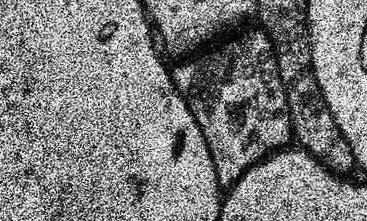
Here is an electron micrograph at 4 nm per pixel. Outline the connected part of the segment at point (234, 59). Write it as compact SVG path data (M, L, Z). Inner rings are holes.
M254 29L238 39L227 40L214 51L208 51L201 53L206 55L186 58L189 59L186 63L174 66L173 80L195 121L199 121L199 129L203 129L207 149L211 149L211 161L215 161L215 177L219 185L222 189L228 189L235 181L239 181L247 168L255 166L260 159L266 159L274 151L288 148L293 139L293 126L287 109L287 97L283 93L283 81L279 77L273 46L266 31Z

